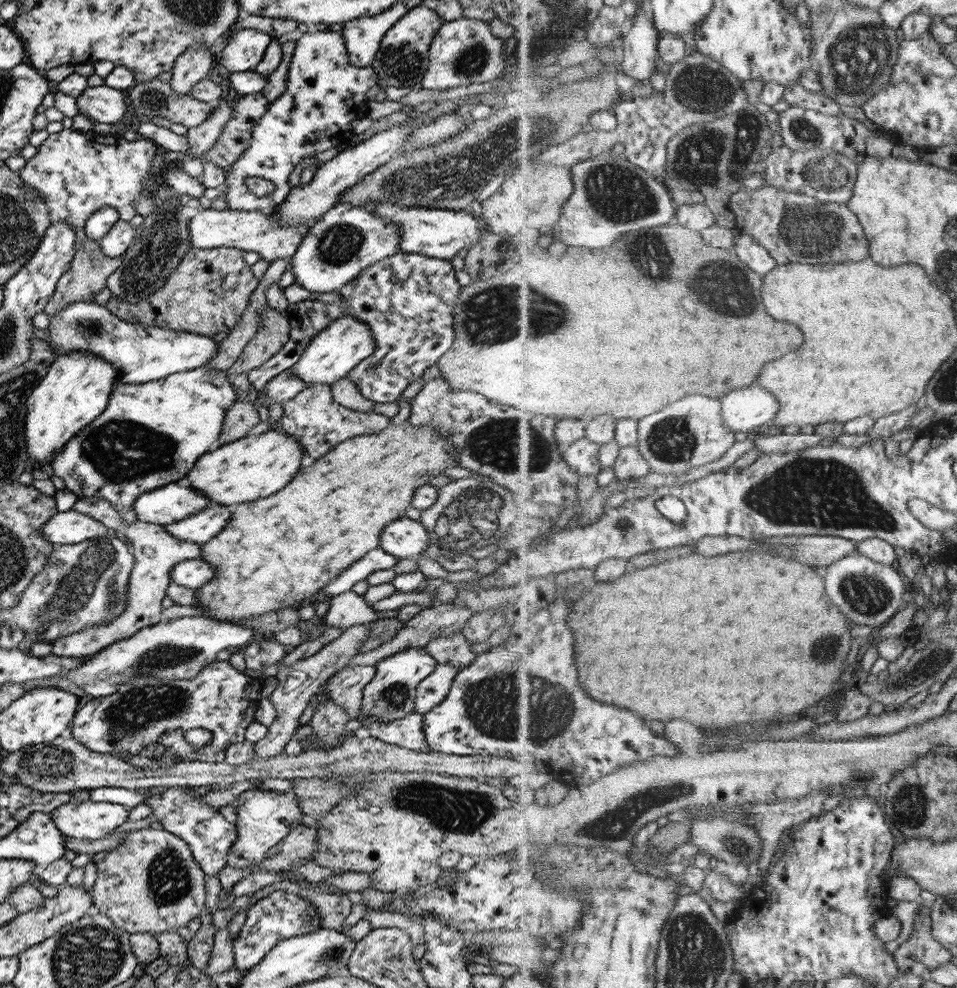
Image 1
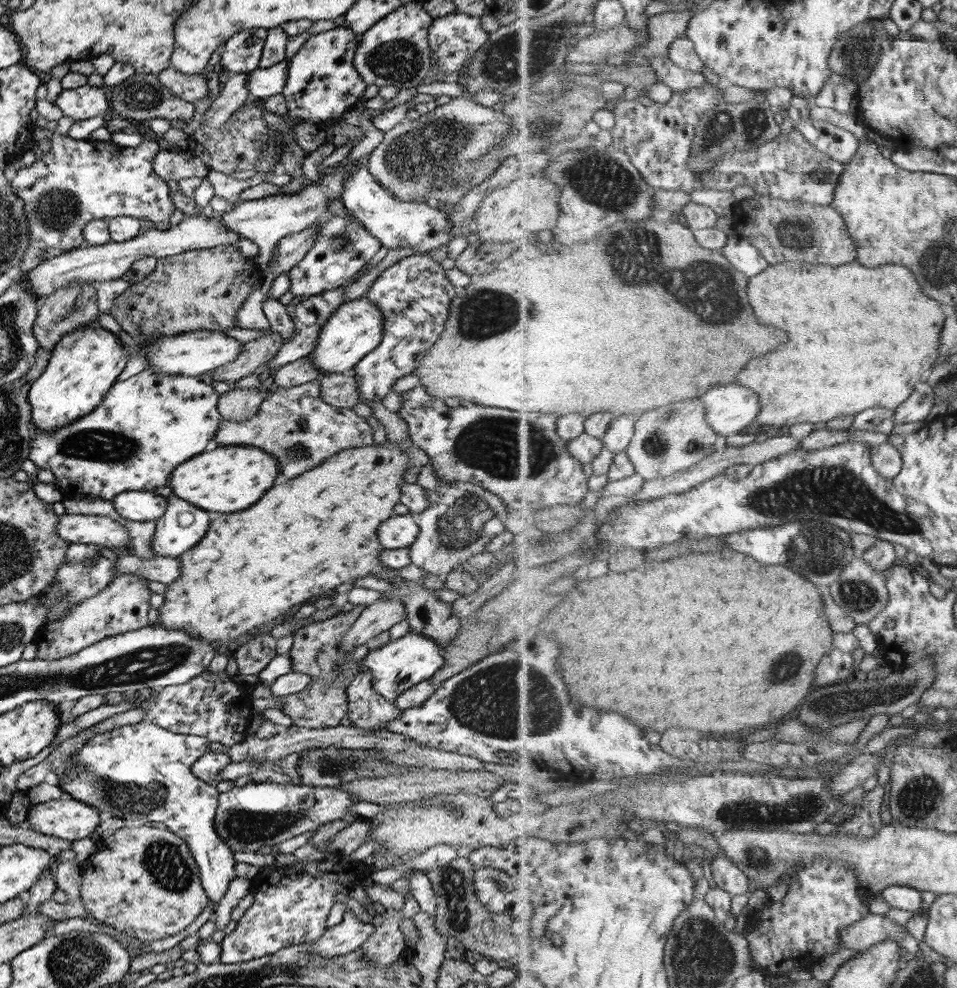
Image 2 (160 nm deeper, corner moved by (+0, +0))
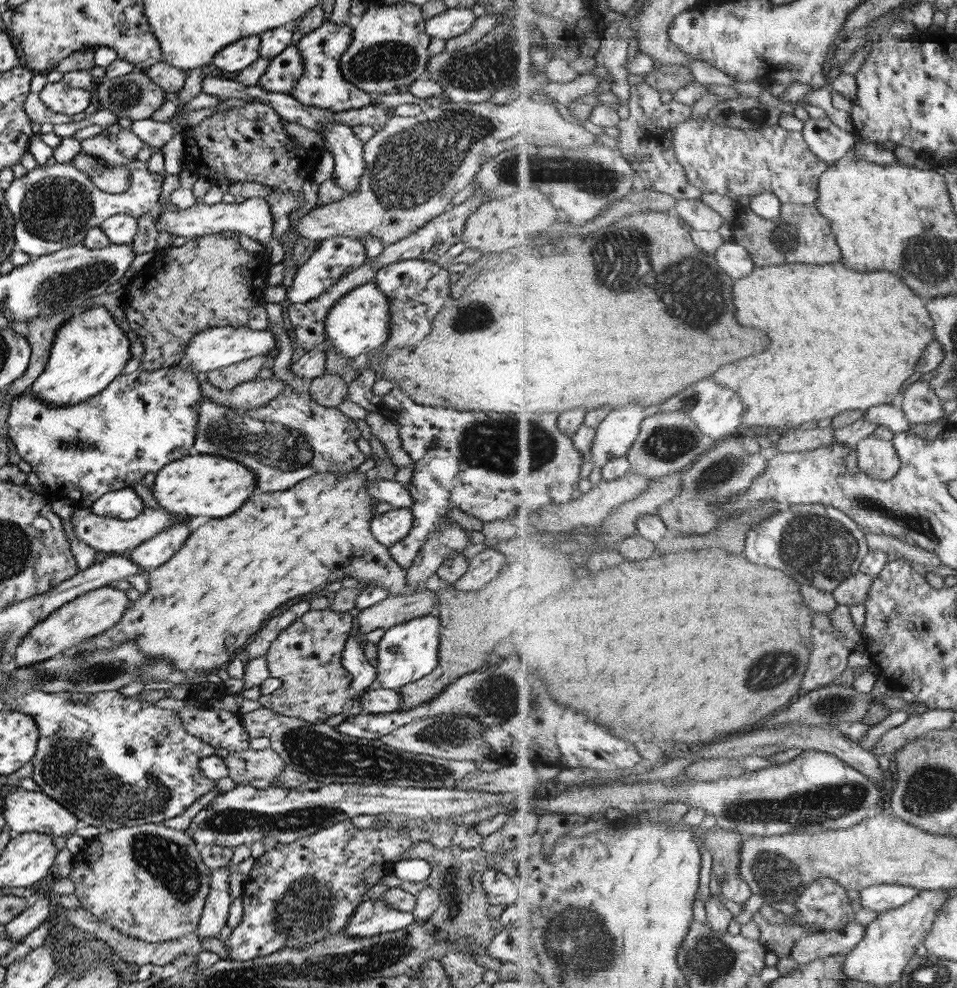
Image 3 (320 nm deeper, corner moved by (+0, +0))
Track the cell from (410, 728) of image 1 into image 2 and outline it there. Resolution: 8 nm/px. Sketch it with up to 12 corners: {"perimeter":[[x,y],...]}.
{"perimeter":[[369,669],[345,687],[347,718],[384,730],[401,711],[371,688]]}

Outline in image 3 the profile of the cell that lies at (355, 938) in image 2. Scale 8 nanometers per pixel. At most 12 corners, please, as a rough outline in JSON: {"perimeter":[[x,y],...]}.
{"perimeter":[[381,899],[358,904],[341,933],[362,939],[413,922]]}

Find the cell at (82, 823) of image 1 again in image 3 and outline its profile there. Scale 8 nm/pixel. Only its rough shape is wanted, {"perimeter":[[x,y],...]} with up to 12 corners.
{"perimeter":[[22,787],[2,800],[13,832],[50,837],[81,824],[41,791]]}

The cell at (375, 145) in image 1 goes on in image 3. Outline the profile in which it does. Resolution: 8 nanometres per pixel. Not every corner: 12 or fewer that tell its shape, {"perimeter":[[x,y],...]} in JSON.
{"perimeter":[[265,198],[199,201],[167,210],[158,232],[191,237],[233,231],[264,245],[273,237]]}

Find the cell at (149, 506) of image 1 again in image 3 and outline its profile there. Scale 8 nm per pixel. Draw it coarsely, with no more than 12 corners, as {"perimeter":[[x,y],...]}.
{"perimeter":[[132,488],[106,492],[87,508],[97,516],[135,518],[143,508]]}

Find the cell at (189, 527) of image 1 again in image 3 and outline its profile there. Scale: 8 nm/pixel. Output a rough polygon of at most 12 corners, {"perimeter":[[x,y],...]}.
{"perimeter":[[189,517],[138,544],[128,559],[150,571],[176,553],[191,534]]}

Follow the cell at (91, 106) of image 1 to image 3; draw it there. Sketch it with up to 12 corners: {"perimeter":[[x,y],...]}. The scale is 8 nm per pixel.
{"perimeter":[[46,83],[38,97],[49,110],[84,112],[92,90]]}

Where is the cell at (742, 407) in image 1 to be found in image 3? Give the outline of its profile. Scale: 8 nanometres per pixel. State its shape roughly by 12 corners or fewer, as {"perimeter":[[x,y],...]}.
{"perimeter":[[699,380],[669,398],[662,412],[684,410],[713,439],[736,435],[739,394]]}

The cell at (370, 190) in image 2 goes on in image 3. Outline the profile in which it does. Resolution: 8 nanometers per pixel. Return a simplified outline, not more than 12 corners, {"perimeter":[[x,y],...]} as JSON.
{"perimeter":[[333,121],[316,130],[333,157],[333,181],[355,192],[363,170],[362,142]]}

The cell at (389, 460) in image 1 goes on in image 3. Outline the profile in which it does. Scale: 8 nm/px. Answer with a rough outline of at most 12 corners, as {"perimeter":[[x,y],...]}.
{"perimeter":[[367,475],[253,492],[103,632],[177,671],[230,661],[341,578],[419,591],[370,533]]}

